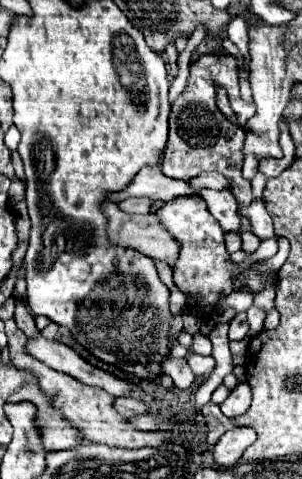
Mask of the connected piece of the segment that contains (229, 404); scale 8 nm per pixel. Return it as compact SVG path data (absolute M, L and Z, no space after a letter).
M239 382L231 394L227 396L227 400L221 404L221 412L229 418L235 418L235 416L241 416L247 412L247 408L251 406L251 390L249 390L249 384L247 382Z

